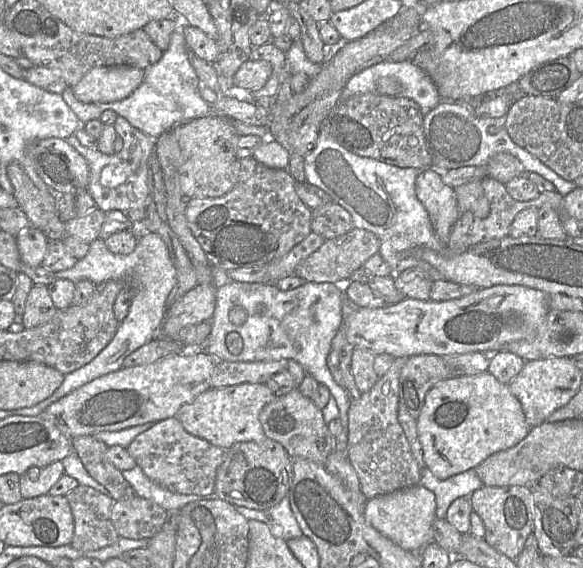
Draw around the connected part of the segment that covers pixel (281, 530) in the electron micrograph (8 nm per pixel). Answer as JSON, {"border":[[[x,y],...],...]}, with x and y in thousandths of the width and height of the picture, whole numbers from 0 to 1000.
{"border":[[[491,871],[475,889],[458,898],[437,898],[413,891],[400,894],[424,915],[441,915],[460,924],[468,944],[489,952],[518,944],[518,935],[499,898]]]}

